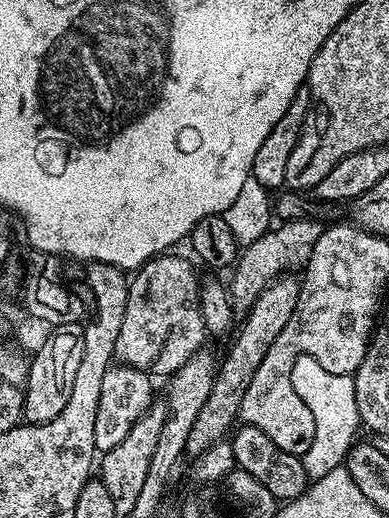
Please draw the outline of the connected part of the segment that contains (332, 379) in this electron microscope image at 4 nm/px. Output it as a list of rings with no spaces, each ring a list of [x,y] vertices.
[[[300,356],[294,362],[290,382],[298,398],[306,402],[306,410],[310,410],[314,417],[314,442],[310,442],[310,450],[306,450],[302,457],[308,479],[314,481],[330,474],[330,470],[341,467],[347,461],[348,451],[357,439],[356,431],[361,431],[356,382],[351,375],[330,374],[329,371],[322,370],[315,358],[310,356]]]

